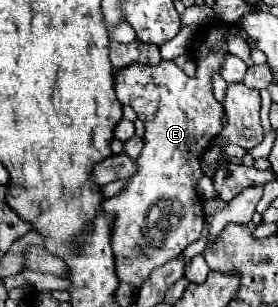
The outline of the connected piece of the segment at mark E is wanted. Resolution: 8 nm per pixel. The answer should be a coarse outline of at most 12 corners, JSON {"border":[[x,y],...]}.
{"border":[[240,24],[200,26],[196,76],[130,64],[145,126],[114,212],[118,278],[140,286],[200,238],[200,158],[222,130],[212,76]]}

